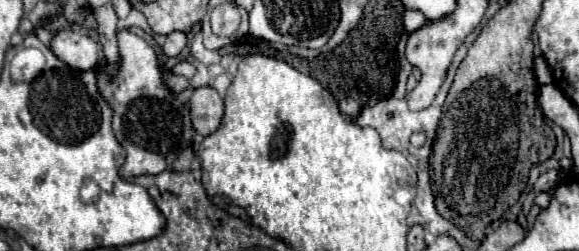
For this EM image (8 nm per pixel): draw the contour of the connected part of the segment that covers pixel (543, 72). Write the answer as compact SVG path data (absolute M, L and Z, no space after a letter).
M535 58L535 76L537 76L539 84L551 84L551 80L553 80L553 76L549 72L549 66L543 58Z

